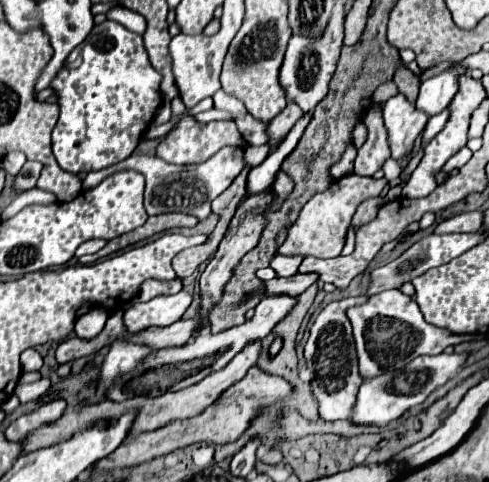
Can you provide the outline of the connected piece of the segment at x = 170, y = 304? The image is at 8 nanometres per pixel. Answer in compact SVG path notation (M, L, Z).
M185 290L171 296L157 296L149 302L135 304L123 314L127 334L139 334L151 326L171 326L181 320L185 310L191 306L193 296Z

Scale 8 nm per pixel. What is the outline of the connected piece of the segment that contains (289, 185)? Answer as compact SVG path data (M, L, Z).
M280 170L276 176L275 182L273 184L273 189L277 194L277 202L280 204L280 199L286 197L287 193L292 192L294 188L294 182L287 174L283 174Z

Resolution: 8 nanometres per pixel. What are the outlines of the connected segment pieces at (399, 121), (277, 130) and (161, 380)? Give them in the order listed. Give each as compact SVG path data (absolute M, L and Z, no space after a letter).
M397 94L383 104L383 120L389 132L391 158L399 160L411 152L411 146L423 132L429 116L417 110L403 94Z
M287 102L285 110L279 112L271 124L269 124L269 134L271 134L271 146L275 146L277 142L281 142L287 132L293 128L293 124L303 116L303 110L299 110L299 106L295 106L295 102Z
M285 294L283 296L267 296L255 306L253 318L235 326L235 328L229 328L229 330L219 332L219 334L211 334L211 332L203 330L195 338L191 338L191 342L187 342L183 346L155 350L151 356L147 356L131 372L121 374L105 390L105 398L111 402L123 402L123 400L129 400L135 396L159 396L165 392L175 392L175 390L183 390L187 386L197 384L207 374L225 368L247 344L265 338L273 330L273 326L289 314L289 310L295 306L295 302L297 302L295 298L285 296Z

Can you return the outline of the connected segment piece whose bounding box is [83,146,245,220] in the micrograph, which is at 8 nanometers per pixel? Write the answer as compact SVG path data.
M225 146L221 148L215 156L211 156L207 162L201 164L189 164L189 166L177 166L177 164L169 164L163 162L157 156L145 156L145 154L133 154L127 160L113 164L109 168L103 168L99 172L89 172L83 178L83 190L87 188L95 188L99 182L103 182L103 178L121 172L121 170L137 170L145 176L147 186L145 186L145 210L149 216L155 214L163 214L163 212L183 212L183 214L191 214L197 216L199 220L209 216L211 210L211 202L223 192L227 190L227 186L231 186L231 182L239 176L239 172L245 168L243 162L243 148L239 146Z

